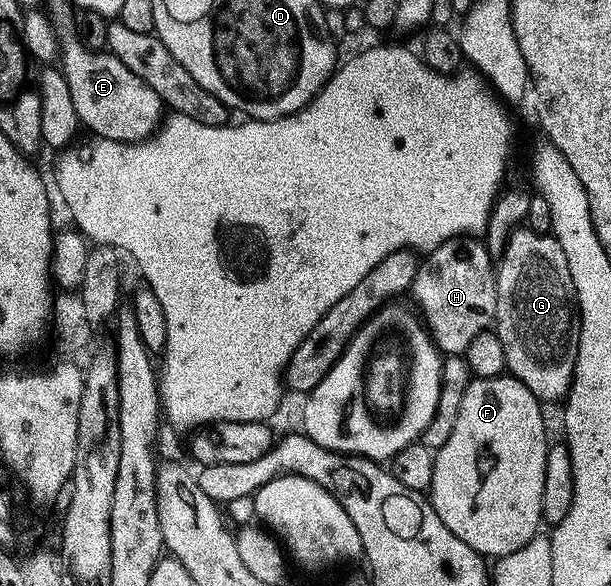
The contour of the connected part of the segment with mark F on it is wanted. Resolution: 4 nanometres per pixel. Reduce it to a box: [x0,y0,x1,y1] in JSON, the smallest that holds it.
[430,375,550,559]

